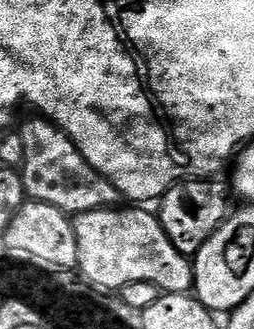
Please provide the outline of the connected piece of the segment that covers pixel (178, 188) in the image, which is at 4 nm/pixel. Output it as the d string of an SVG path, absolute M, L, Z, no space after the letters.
M182 180L177 182L159 200L159 217L163 232L175 244L179 253L186 256L195 256L207 240L229 219L231 205L231 190L221 180Z

